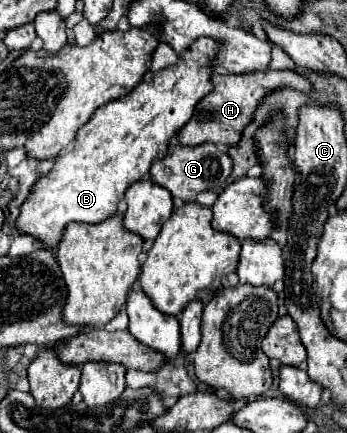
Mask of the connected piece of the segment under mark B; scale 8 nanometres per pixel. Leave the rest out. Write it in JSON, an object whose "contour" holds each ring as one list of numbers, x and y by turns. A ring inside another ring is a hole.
{"contour":[[198,38,192,44,192,50,188,50,188,54,178,56,176,64,154,72,150,82,140,82,126,96,100,106,90,118,90,122,78,130,72,150,64,156,58,156,54,168,34,184,32,194,22,206,16,226,20,226,24,234,32,234,34,238,42,240,46,248,50,248,60,244,60,236,68,222,98,224,112,216,118,208,118,198,126,192,126,188,132,182,144,178,154,160,164,158,170,140,188,122,198,100,212,92,212,54,216,54,216,44,212,42,212,38]]}

